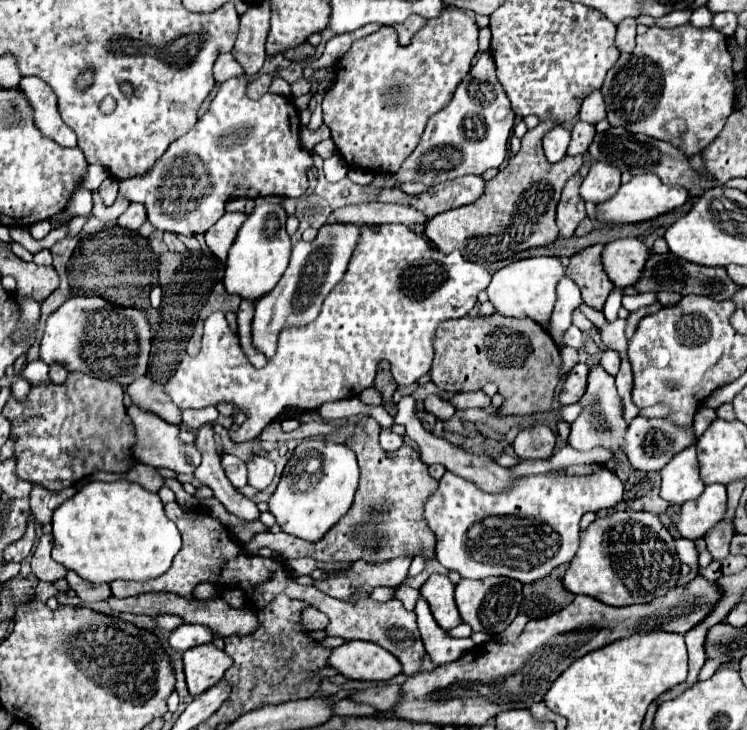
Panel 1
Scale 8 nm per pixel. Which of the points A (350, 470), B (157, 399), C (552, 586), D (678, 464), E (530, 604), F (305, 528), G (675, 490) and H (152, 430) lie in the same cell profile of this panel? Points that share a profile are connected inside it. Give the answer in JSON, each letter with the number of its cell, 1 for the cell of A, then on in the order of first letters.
{"A":1,"B":2,"C":3,"D":4,"E":3,"F":1,"G":4,"H":5}

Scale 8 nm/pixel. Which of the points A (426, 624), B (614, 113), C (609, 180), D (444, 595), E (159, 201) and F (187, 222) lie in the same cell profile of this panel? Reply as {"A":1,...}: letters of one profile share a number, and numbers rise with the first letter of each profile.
{"A":1,"B":2,"C":3,"D":4,"E":5,"F":5}

